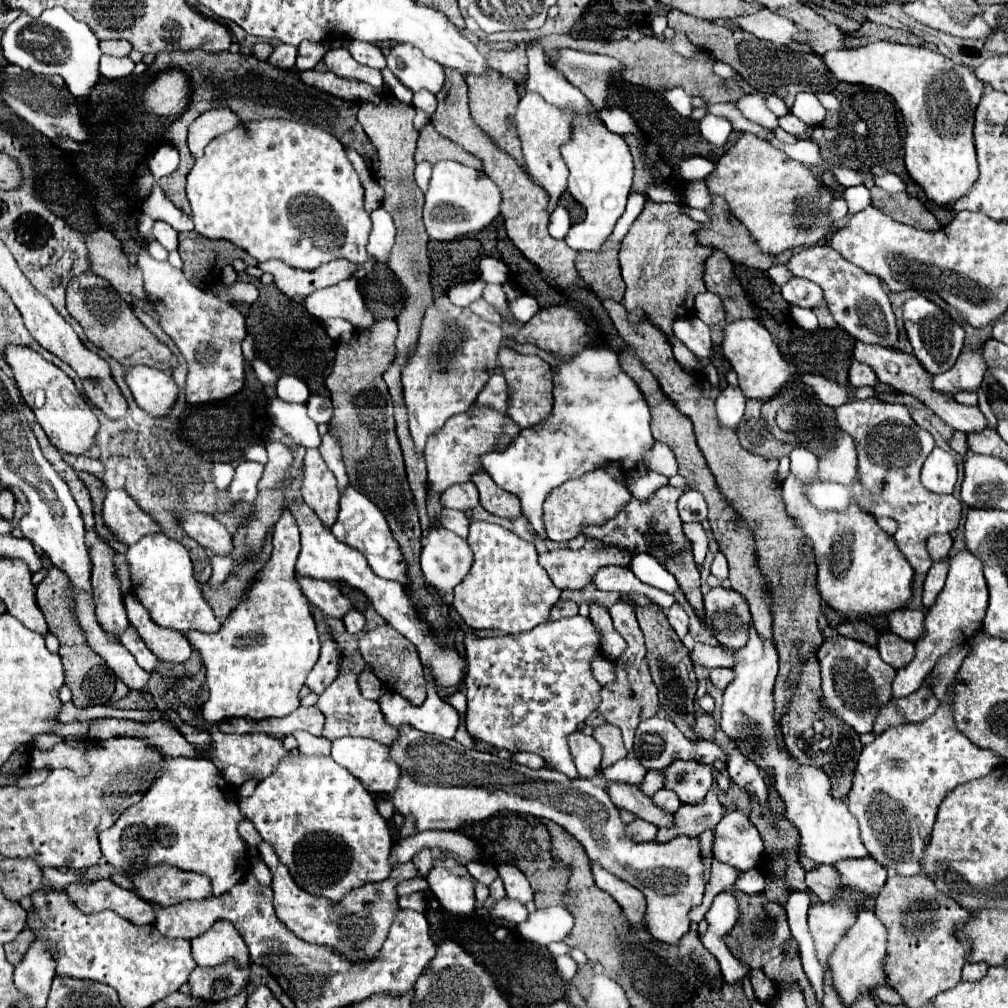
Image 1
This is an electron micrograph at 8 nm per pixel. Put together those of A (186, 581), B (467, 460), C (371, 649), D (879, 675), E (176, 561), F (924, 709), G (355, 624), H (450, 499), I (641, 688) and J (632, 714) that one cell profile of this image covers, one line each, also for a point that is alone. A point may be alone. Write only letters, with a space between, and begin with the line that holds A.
A E
B
C
D
F
G
H
I J

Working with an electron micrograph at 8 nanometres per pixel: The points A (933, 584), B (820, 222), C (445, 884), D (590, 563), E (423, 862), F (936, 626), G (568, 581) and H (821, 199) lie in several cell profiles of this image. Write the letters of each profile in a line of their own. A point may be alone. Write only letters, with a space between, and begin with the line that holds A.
A
B H
C
D G
E
F

